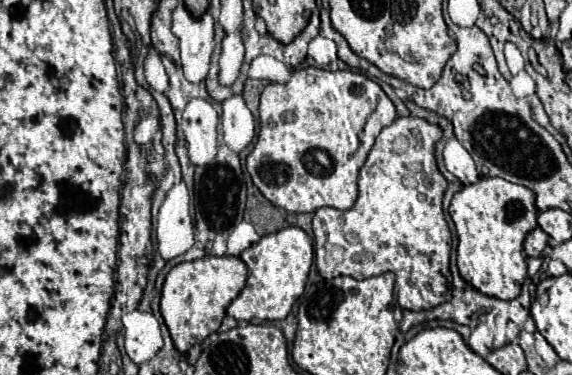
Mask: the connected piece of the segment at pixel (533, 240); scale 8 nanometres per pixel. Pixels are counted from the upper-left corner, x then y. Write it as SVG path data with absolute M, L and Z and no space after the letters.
M540 227L532 229L532 231L526 235L526 239L524 239L524 251L526 251L526 255L528 255L528 257L540 257L542 251L544 251L544 247L548 245L548 239L550 239L550 237L548 237Z

